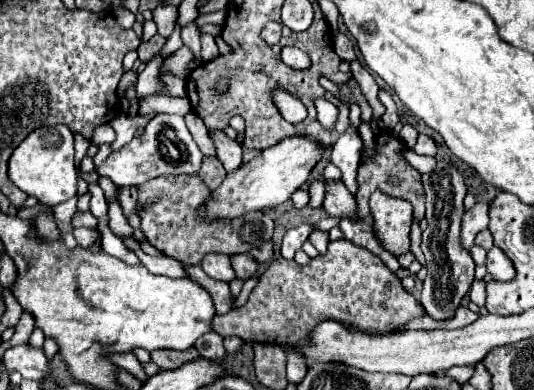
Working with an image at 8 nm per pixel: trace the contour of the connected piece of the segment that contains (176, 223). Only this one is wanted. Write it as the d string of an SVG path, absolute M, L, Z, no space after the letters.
M180 175L180 179L152 179L144 185L140 185L138 187L138 205L142 205L144 211L140 211L138 215L142 219L142 231L148 237L150 245L160 249L168 257L178 259L180 263L198 265L206 253L224 253L224 255L248 253L252 247L260 247L272 239L274 221L264 211L254 211L254 213L242 215L242 217L232 219L232 221L212 221L212 223L202 221L196 215L196 207L208 199L208 193L210 193L208 187L200 181L198 175Z

